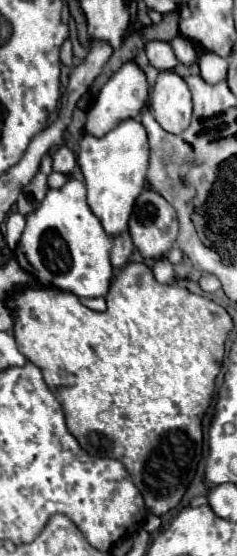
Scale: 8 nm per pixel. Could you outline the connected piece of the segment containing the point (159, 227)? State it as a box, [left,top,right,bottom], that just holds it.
[130,191,178,259]

